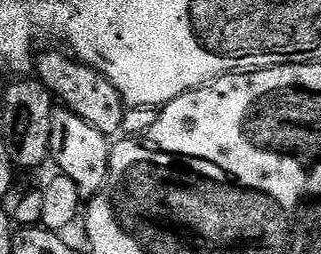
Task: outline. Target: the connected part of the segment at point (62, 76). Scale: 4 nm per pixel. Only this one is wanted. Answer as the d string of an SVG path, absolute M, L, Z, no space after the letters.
M40 51L33 60L33 72L37 79L51 91L52 97L59 100L64 109L77 118L89 122L93 130L101 130L101 134L108 138L115 138L122 133L122 119L125 118L128 105L124 104L117 86L105 78L96 68L91 68L87 64L82 64L74 56L63 52L43 52Z

